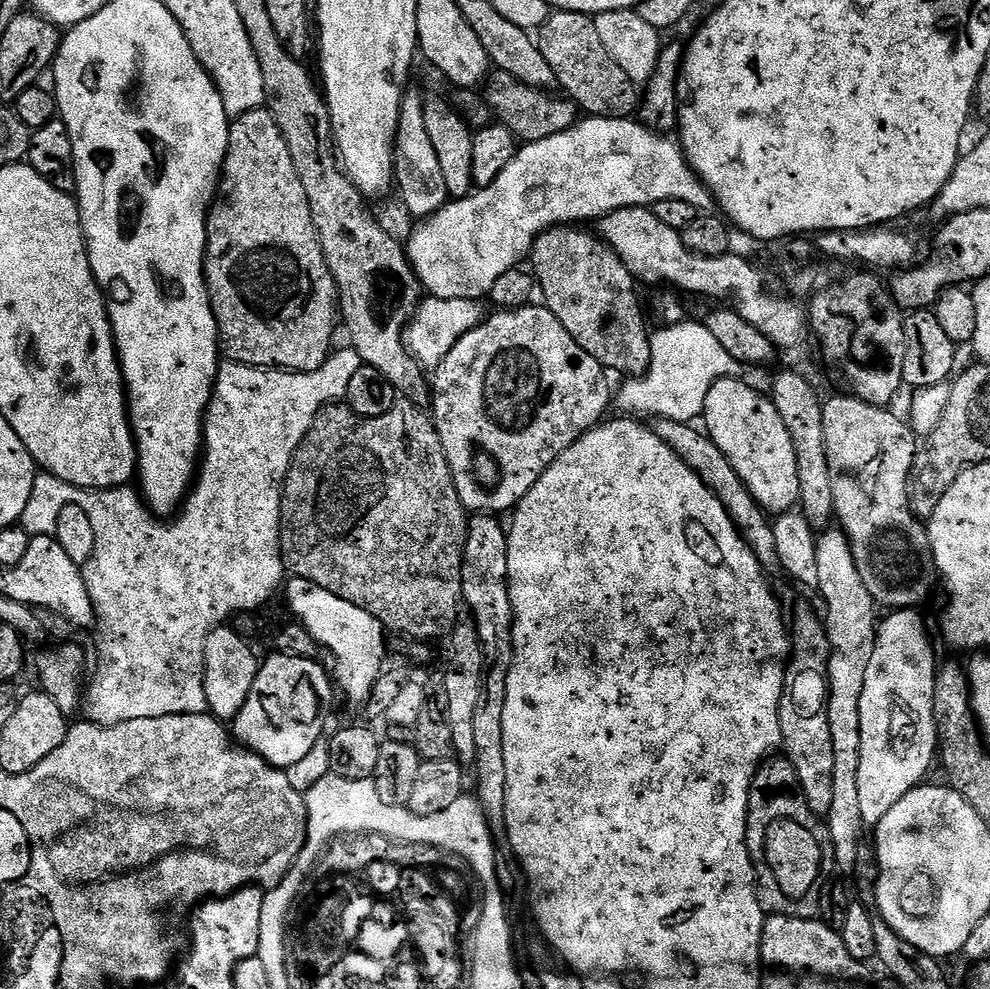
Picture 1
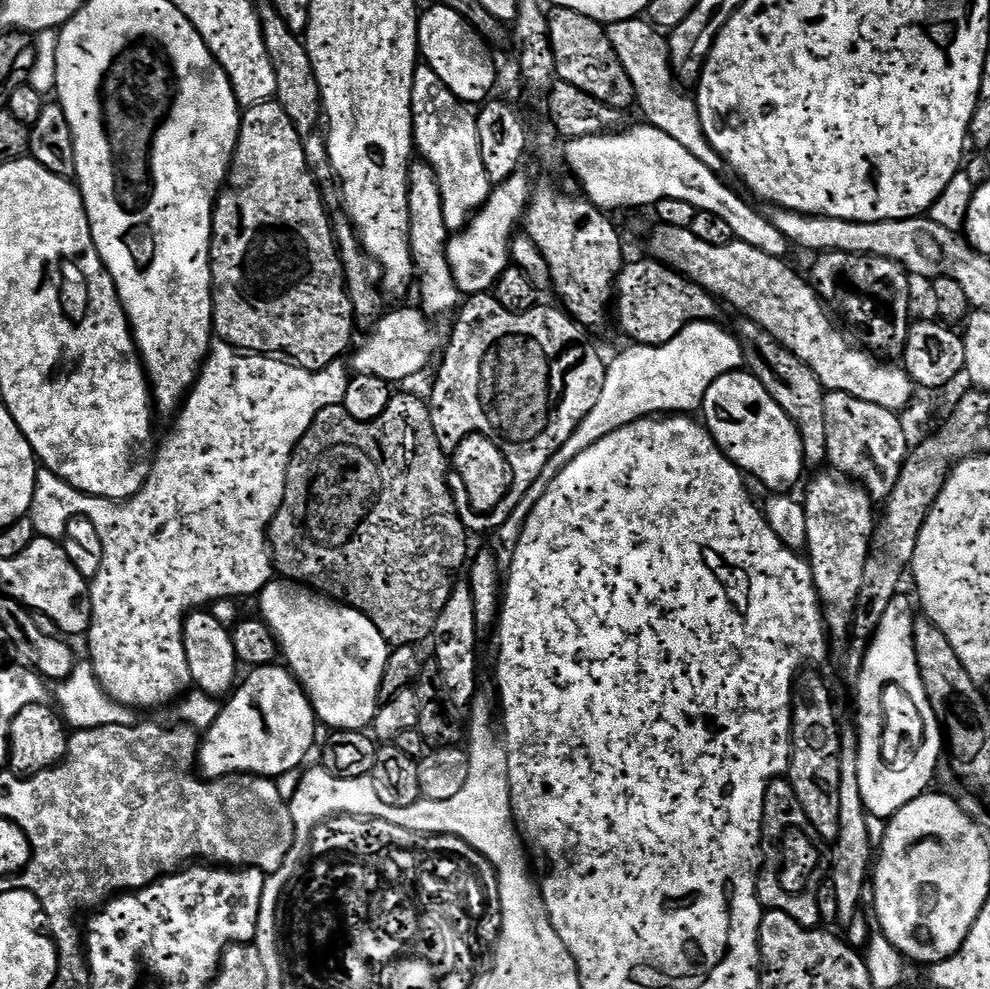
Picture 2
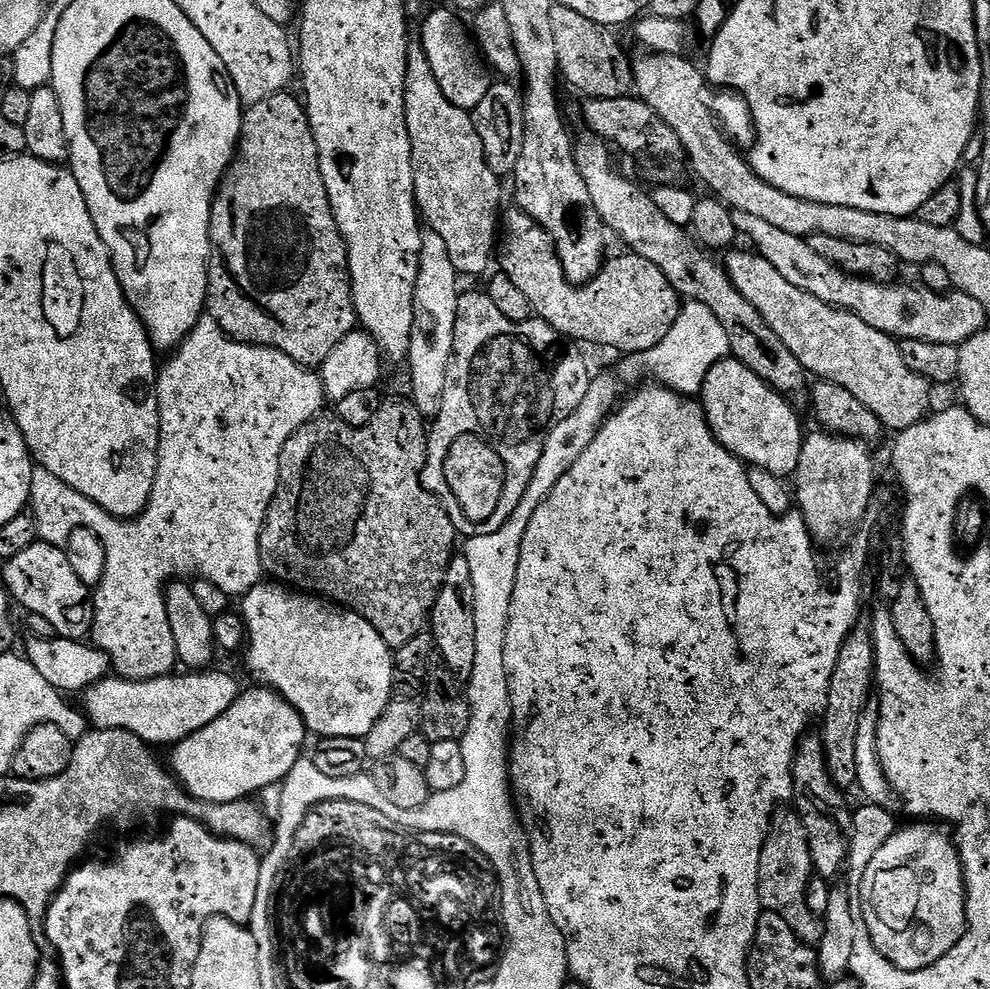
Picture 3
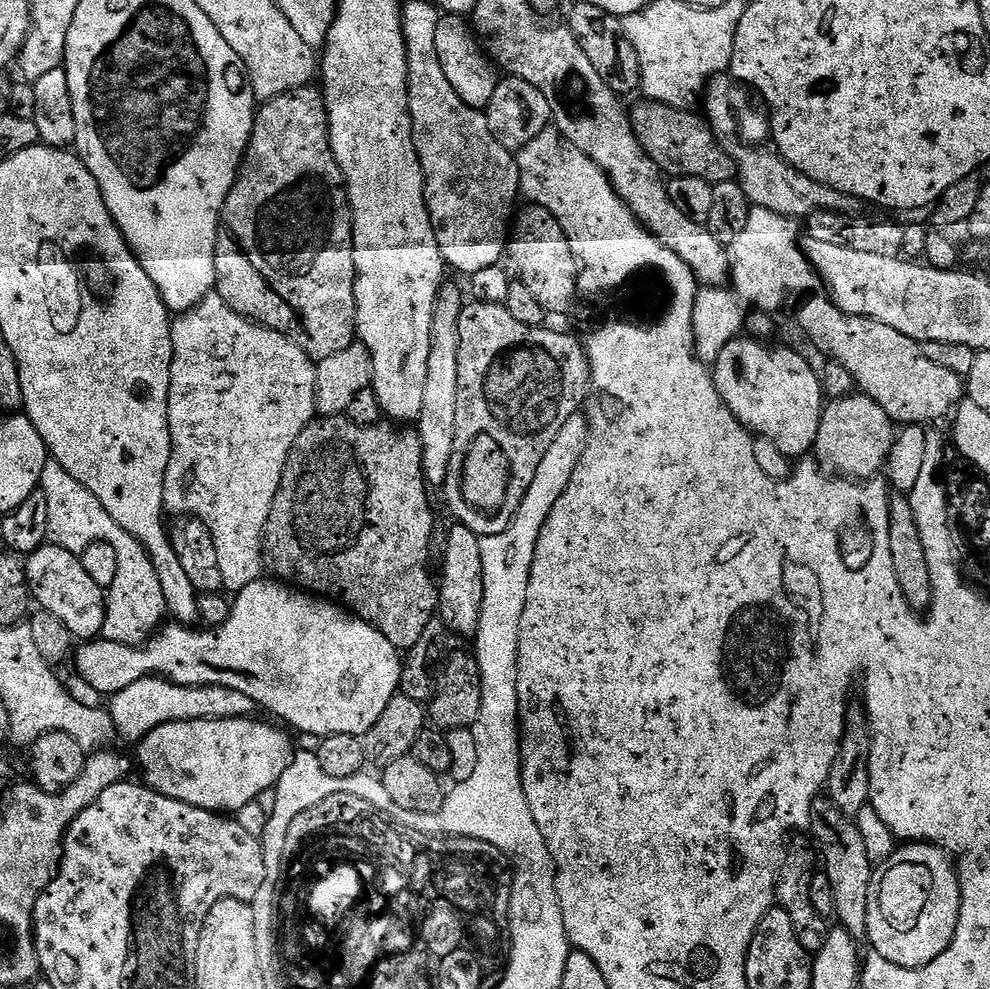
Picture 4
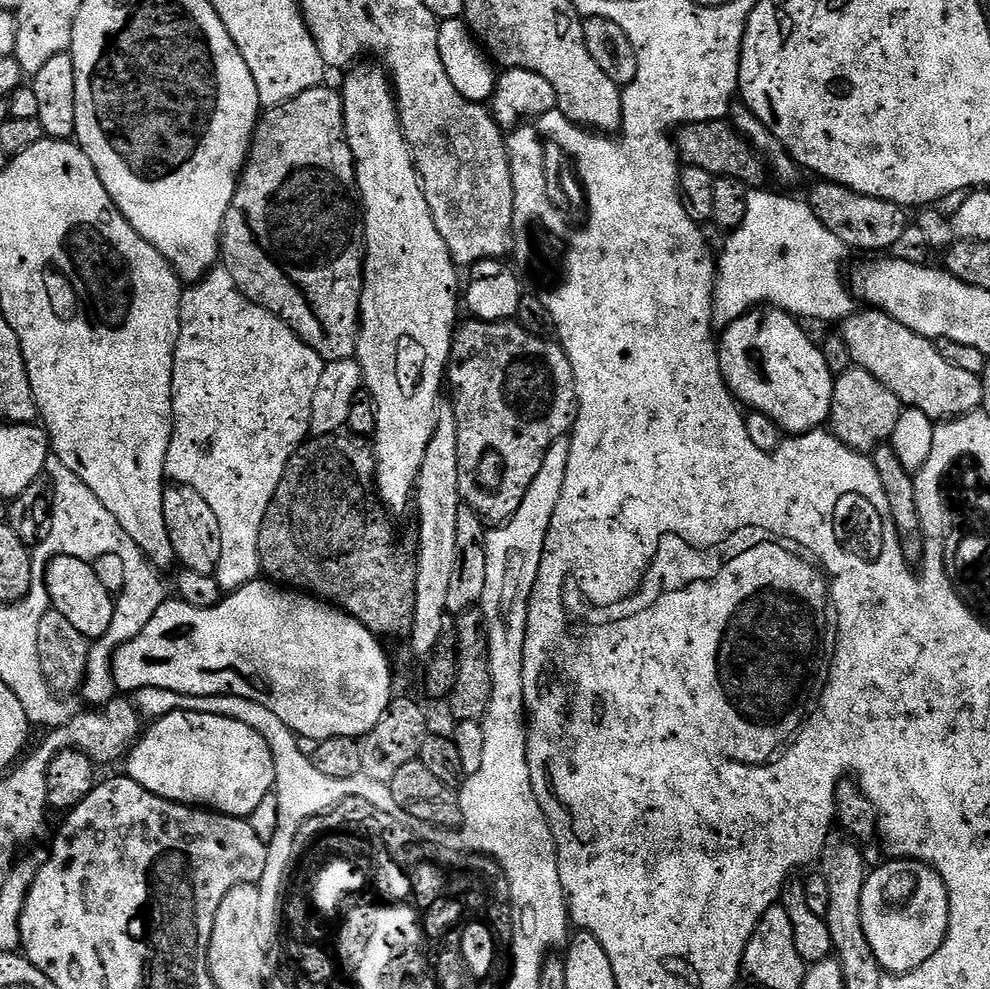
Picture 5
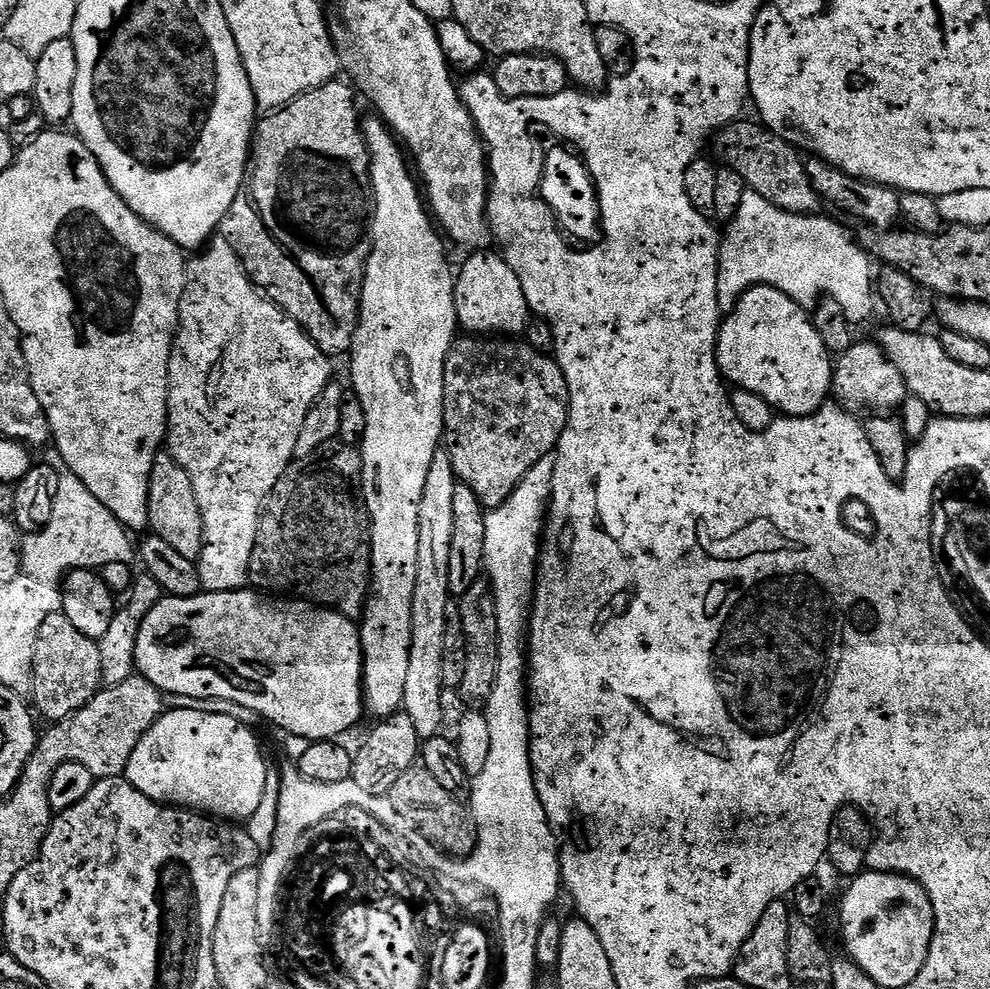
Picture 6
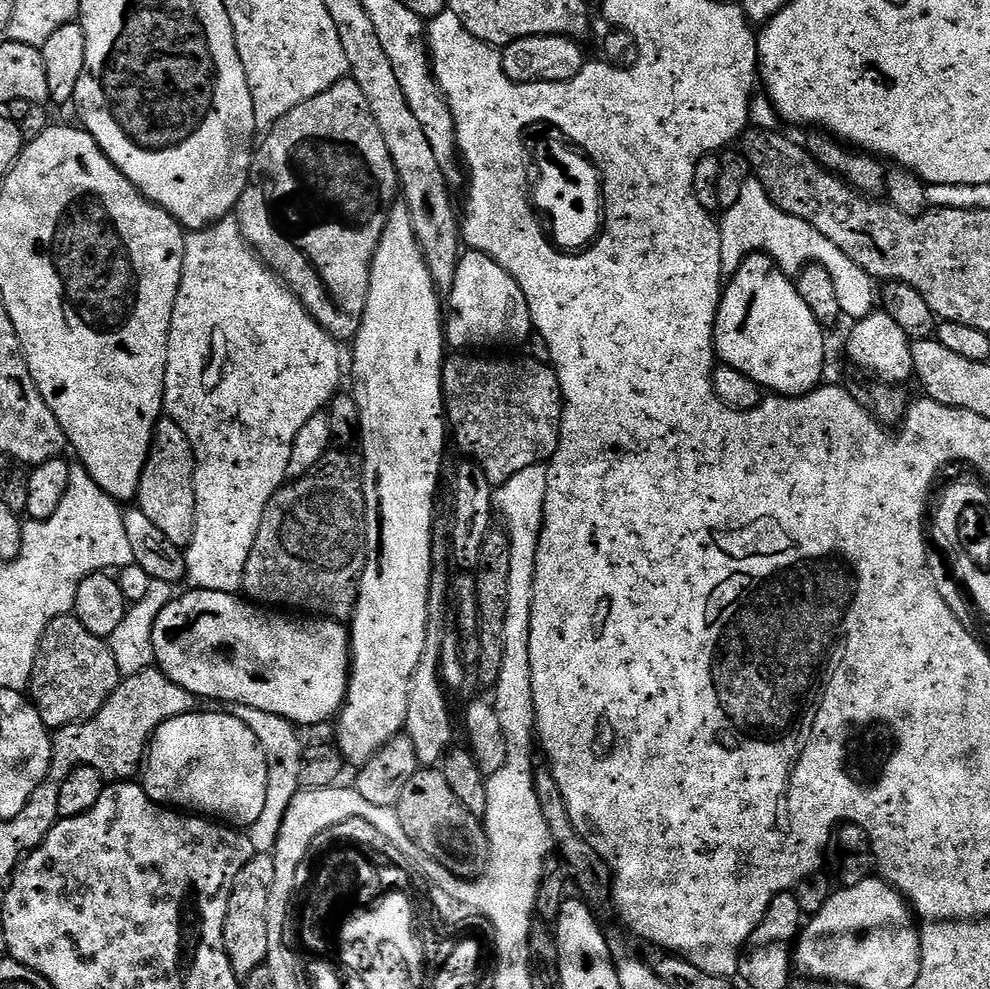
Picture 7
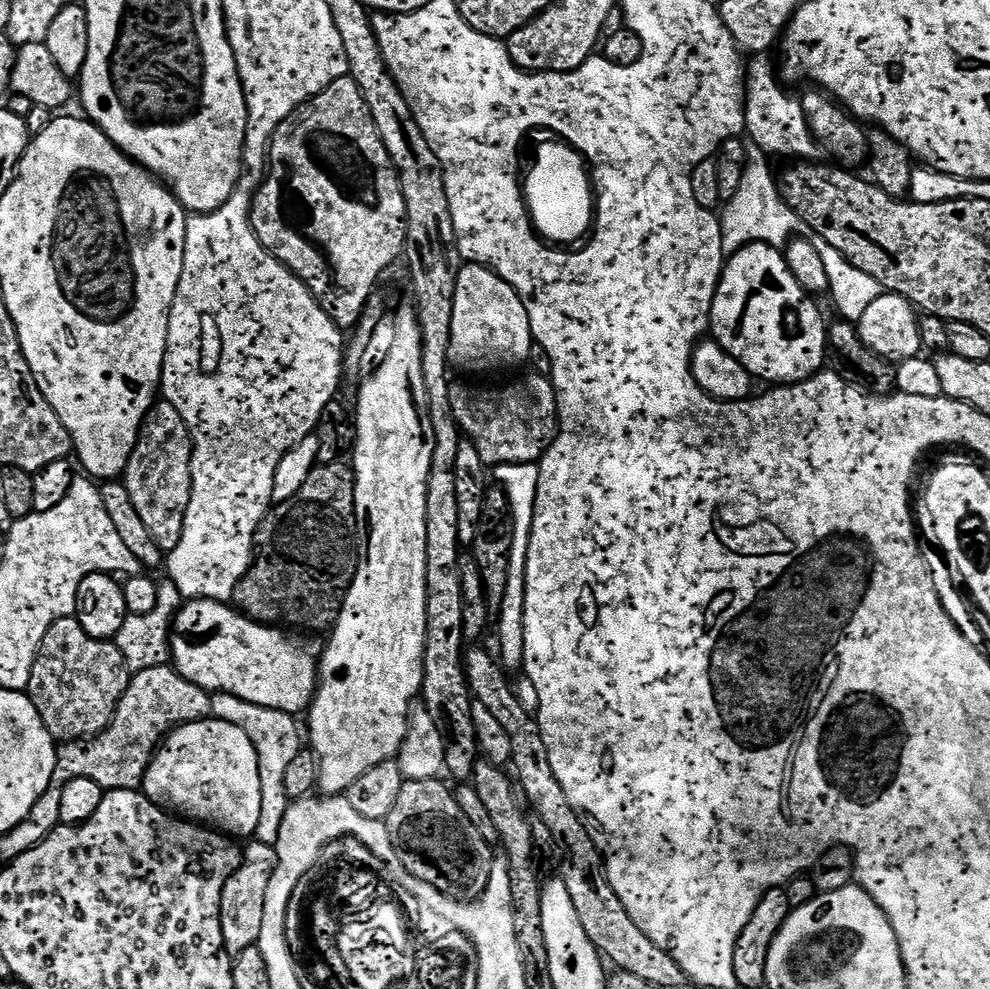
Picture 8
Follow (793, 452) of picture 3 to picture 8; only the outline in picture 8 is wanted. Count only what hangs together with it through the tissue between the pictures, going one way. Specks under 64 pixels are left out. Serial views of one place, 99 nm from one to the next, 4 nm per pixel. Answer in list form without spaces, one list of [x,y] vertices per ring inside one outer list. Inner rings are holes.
[[[747,244],[727,257],[720,285],[710,309],[711,339],[722,346],[757,381],[769,380],[772,386],[797,384],[810,379],[826,364],[828,328],[820,317],[820,308],[813,297],[799,284],[787,265],[785,253],[768,244]]]

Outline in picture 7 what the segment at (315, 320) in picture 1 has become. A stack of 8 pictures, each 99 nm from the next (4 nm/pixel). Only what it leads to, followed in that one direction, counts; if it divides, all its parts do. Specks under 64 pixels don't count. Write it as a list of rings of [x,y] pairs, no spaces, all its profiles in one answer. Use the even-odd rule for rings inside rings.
[[[351,78],[339,80],[330,90],[294,106],[290,114],[286,114],[271,128],[267,129],[264,145],[259,145],[254,156],[254,174],[249,176],[248,185],[240,196],[240,203],[234,209],[234,219],[240,226],[240,233],[252,248],[253,252],[283,280],[285,286],[302,302],[302,306],[316,319],[318,326],[326,330],[337,342],[355,341],[360,323],[366,310],[366,298],[370,286],[370,270],[372,259],[376,253],[378,242],[382,238],[382,230],[388,221],[388,211],[398,200],[398,181],[394,162],[390,158],[390,150],[386,150],[386,138],[382,138],[382,130],[378,130],[378,122],[374,122],[374,114],[370,114],[370,106],[362,94],[358,82]]]

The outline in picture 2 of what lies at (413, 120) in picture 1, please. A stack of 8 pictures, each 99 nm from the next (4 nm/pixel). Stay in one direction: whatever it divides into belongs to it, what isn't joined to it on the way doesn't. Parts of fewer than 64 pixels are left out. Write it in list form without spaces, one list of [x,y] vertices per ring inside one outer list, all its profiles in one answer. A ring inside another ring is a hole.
[[[413,163],[408,169],[408,209],[410,210],[410,248],[414,280],[420,284],[419,307],[425,316],[437,318],[447,312],[455,313],[462,304],[462,293],[452,277],[448,261],[448,241],[450,233],[446,218],[442,214],[442,192],[438,190],[438,180],[430,165]]]

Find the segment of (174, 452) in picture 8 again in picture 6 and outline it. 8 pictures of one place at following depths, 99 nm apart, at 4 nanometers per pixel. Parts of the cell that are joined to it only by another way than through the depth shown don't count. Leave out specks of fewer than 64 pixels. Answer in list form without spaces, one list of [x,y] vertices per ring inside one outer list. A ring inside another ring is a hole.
[[[171,454],[156,457],[150,476],[150,498],[148,499],[148,525],[158,538],[164,539],[178,550],[179,554],[192,561],[199,561],[204,549],[204,519],[194,494],[194,482]]]

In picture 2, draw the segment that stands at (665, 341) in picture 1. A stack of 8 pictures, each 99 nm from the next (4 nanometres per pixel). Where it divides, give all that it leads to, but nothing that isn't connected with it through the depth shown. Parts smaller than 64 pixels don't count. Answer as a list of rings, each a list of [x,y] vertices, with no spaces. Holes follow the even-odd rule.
[[[698,321],[687,325],[680,334],[664,345],[633,343],[630,346],[632,348],[607,361],[602,395],[597,404],[590,410],[590,414],[586,414],[586,418],[582,418],[582,422],[578,422],[578,430],[574,430],[574,434],[570,434],[570,438],[566,438],[566,442],[562,442],[560,449],[548,459],[534,486],[530,486],[522,502],[514,506],[514,514],[510,514],[510,518],[506,518],[506,522],[496,529],[494,551],[496,561],[501,566],[512,563],[512,555],[522,534],[522,526],[530,510],[534,510],[538,498],[546,494],[550,482],[554,482],[560,471],[570,466],[570,462],[574,462],[574,458],[578,458],[582,450],[590,450],[590,446],[606,438],[606,434],[614,434],[614,430],[636,420],[656,418],[661,414],[692,414],[695,413],[695,408],[696,411],[703,409],[706,390],[710,390],[713,382],[722,378],[722,374],[739,372],[745,367],[740,341],[729,329],[727,332],[726,329],[719,328],[720,326],[716,322]]]

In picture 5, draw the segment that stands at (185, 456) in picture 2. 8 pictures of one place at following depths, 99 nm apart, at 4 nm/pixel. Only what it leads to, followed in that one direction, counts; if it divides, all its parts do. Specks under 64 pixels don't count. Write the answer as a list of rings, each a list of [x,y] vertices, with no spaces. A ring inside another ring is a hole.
[[[223,266],[213,267],[212,271],[202,280],[195,281],[191,286],[183,289],[180,298],[180,333],[178,334],[178,342],[176,343],[176,357],[174,358],[174,366],[172,367],[172,441],[170,442],[170,450],[168,451],[168,466],[166,476],[172,484],[185,484],[194,490],[198,490],[198,494],[202,494],[202,498],[206,498],[206,502],[210,502],[210,510],[214,510],[214,514],[218,518],[218,530],[222,530],[222,558],[218,558],[218,566],[216,567],[215,580],[224,590],[235,590],[242,585],[247,584],[249,580],[255,580],[261,575],[260,551],[258,550],[258,538],[262,530],[262,522],[266,518],[266,510],[270,506],[270,502],[274,498],[274,494],[278,490],[278,482],[282,482],[282,474],[286,470],[286,466],[290,462],[290,458],[296,452],[297,448],[309,439],[310,433],[310,406],[313,405],[314,390],[317,389],[318,381],[321,379],[322,370],[325,365],[323,360],[314,349],[306,346],[306,342],[302,342],[302,338],[298,338],[298,334],[294,334],[294,330],[290,330],[290,326],[286,326],[286,322],[279,320],[274,314],[270,314],[270,310],[260,308],[257,304],[252,304],[243,296],[236,288],[234,278],[228,273],[228,269]],[[52,454],[48,457],[44,471],[47,479],[52,481],[54,510],[50,522],[50,534],[46,534],[41,544],[35,545],[32,553],[33,573],[43,573],[48,563],[56,556],[82,558],[91,562],[102,558],[102,554],[117,555],[125,566],[123,590],[115,599],[114,615],[106,632],[112,642],[123,645],[126,641],[132,641],[157,612],[158,606],[164,604],[168,598],[159,571],[149,563],[148,557],[142,554],[142,550],[138,549],[134,538],[122,529],[114,514],[110,514],[110,510],[106,510],[106,506],[98,502],[94,490],[90,490],[90,486],[86,486],[82,478],[74,474],[74,470],[62,466],[60,459]]]

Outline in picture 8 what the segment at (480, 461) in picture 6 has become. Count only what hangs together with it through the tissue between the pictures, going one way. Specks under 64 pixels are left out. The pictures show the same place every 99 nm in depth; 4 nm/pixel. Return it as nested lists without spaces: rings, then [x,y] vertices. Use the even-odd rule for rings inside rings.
[[[531,374],[505,388],[467,388],[458,382],[450,390],[450,406],[461,433],[476,444],[485,466],[534,464],[556,441],[556,387],[544,374]]]

